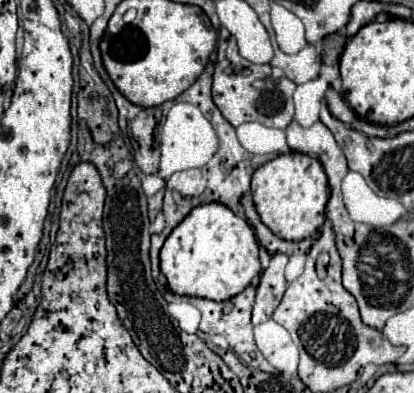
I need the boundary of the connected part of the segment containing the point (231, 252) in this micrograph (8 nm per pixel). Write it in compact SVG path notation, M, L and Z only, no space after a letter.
M211 202L193 208L161 248L161 272L173 292L207 300L229 300L259 276L259 244L253 228L227 206Z

